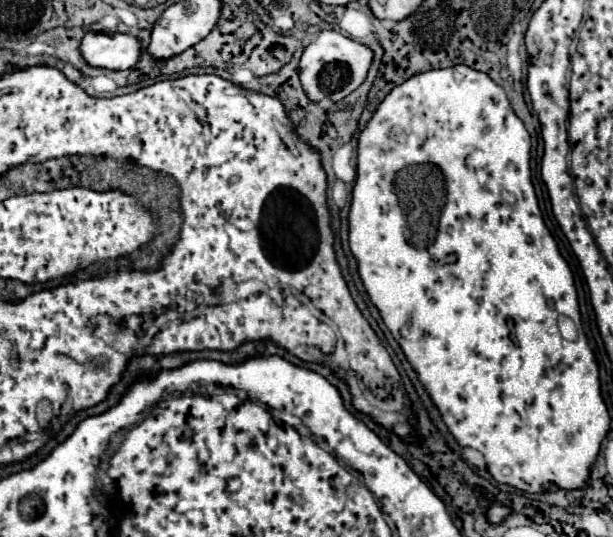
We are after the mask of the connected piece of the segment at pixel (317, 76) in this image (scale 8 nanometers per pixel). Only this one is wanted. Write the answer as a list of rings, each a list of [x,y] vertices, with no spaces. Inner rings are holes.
[[[320,31],[318,37],[304,49],[300,59],[298,71],[300,71],[302,87],[314,103],[322,99],[340,101],[364,83],[372,59],[374,59],[374,51],[370,47],[356,43],[338,31]]]

